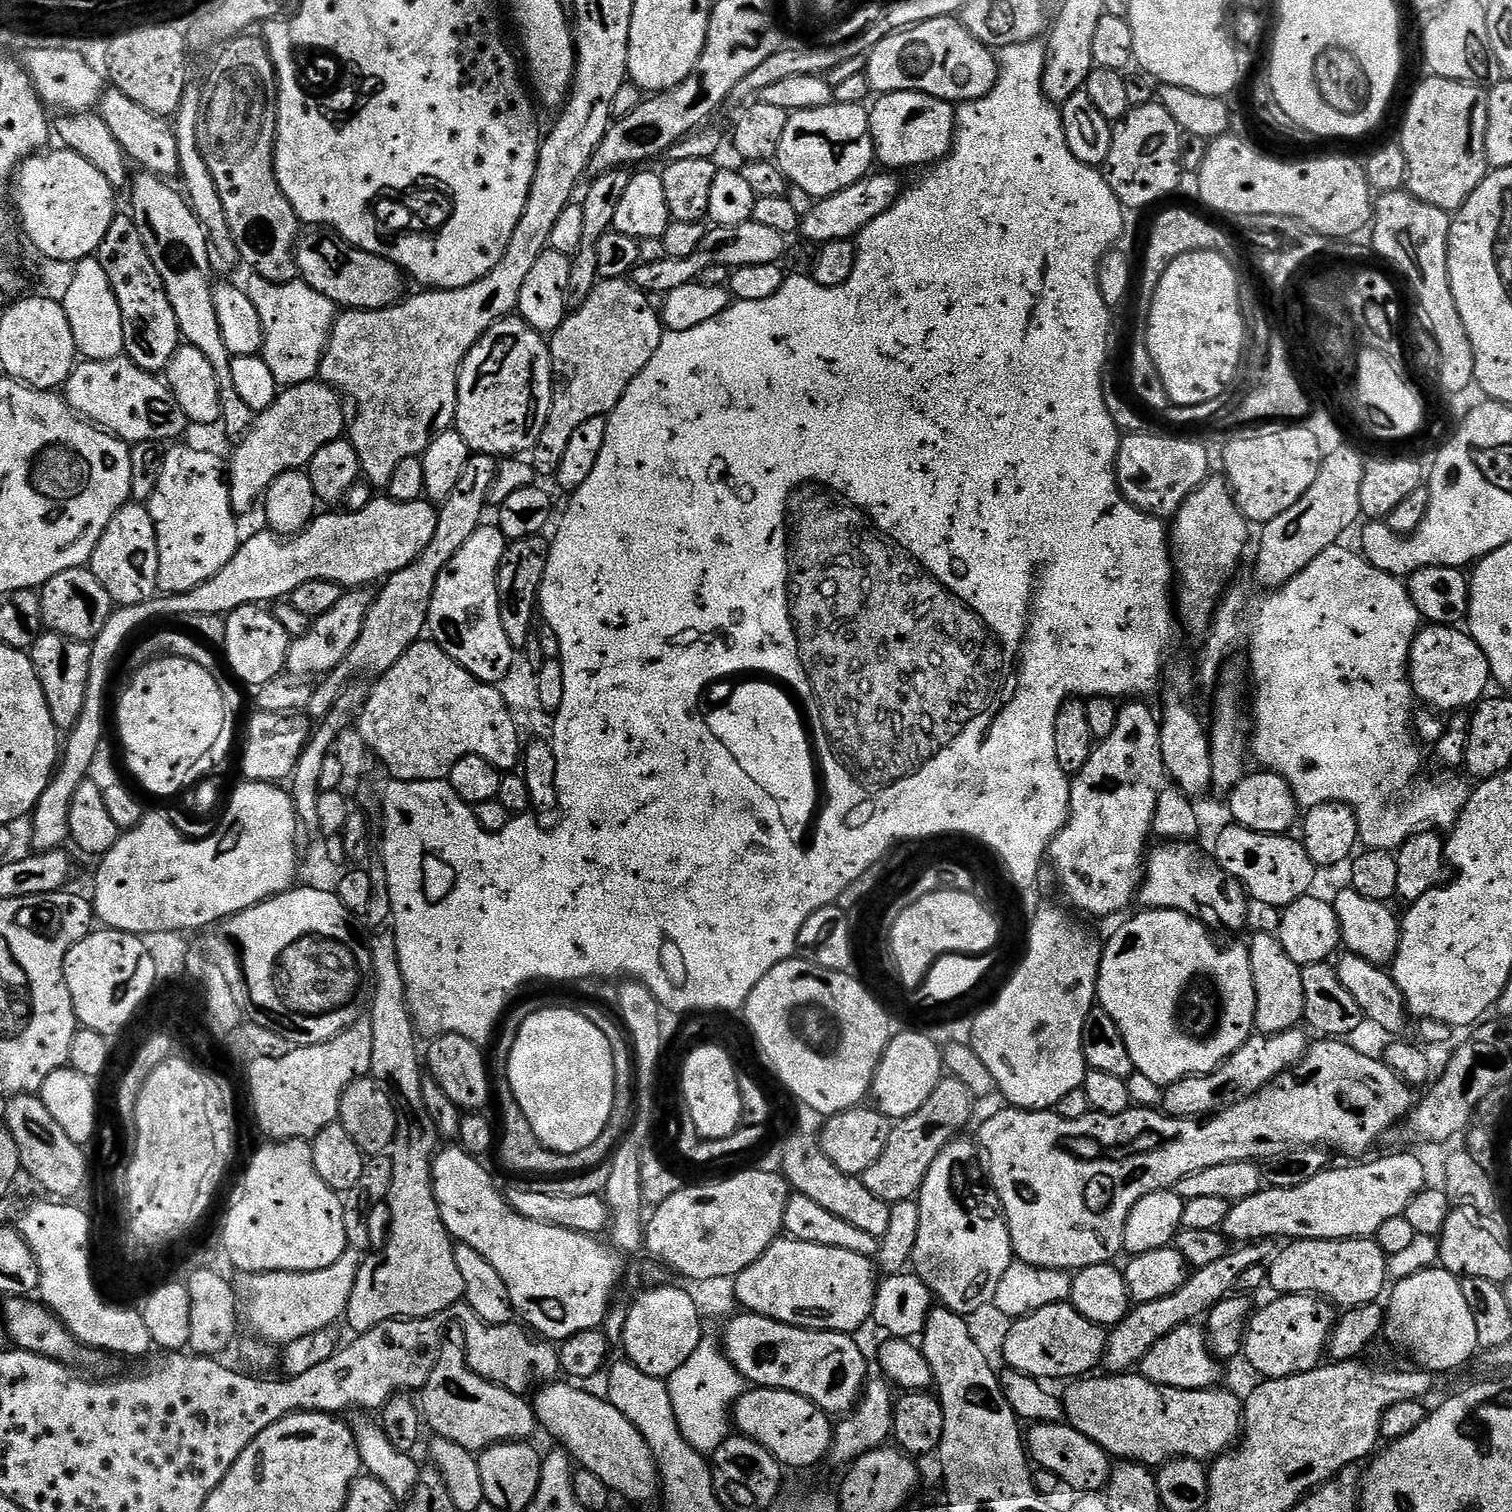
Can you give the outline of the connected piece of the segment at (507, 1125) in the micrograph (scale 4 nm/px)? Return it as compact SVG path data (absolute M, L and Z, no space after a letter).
M494 1044L490 1052L490 1068L493 1073L500 1072L500 1076L493 1075L490 1080L490 1088L494 1093L494 1100L500 1103L500 1116L504 1119L504 1133L498 1136L498 1152L500 1148L500 1160L512 1172L524 1172L528 1168L530 1154L532 1154L532 1172L536 1178L559 1178L562 1176L574 1176L578 1172L588 1172L592 1168L596 1168L605 1163L613 1155L614 1149L617 1147L617 1137L612 1134L605 1134L598 1138L598 1142L594 1142L586 1150L578 1150L578 1154L558 1154L549 1148L543 1148L538 1142L538 1138L534 1134L534 1130L530 1126L530 1122L526 1118L526 1114L522 1114L522 1106L518 1106L518 1102L512 1093L512 1087L508 1085L507 1073L508 1059L510 1058L510 1050L512 1048L504 1048L504 1044Z

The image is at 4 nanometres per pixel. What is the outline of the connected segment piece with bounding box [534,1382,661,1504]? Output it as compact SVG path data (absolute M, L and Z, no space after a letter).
M549 1382L535 1393L537 1396L536 1400L534 1399L534 1409L539 1427L545 1428L560 1443L557 1445L567 1452L580 1468L590 1470L590 1474L598 1474L598 1478L606 1482L609 1493L616 1495L617 1492L618 1495L625 1496L636 1504L644 1504L655 1496L657 1499L661 1486L660 1474L656 1471L656 1460L652 1456L652 1448L642 1438L640 1431L632 1425L630 1418L626 1418L626 1414L622 1414L622 1410L615 1408L603 1395L591 1396L575 1383L560 1383Z

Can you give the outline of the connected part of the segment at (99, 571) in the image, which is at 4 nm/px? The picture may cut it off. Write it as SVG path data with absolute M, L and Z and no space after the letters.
M129 502L110 518L110 526L102 534L90 561L90 570L110 594L113 605L125 608L151 600L158 589L158 542L154 522L147 507Z

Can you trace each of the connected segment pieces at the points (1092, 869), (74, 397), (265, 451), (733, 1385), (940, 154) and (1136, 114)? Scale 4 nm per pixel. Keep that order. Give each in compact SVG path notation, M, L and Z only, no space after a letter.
M1124 702L1119 705L1114 730L1110 730L1108 737L1093 747L1090 762L1086 762L1086 766L1082 766L1082 770L1071 777L1068 821L1064 823L1063 830L1048 843L1047 863L1052 863L1056 880L1077 913L1112 916L1130 907L1132 900L1134 904L1138 896L1146 863L1146 849L1149 847L1148 836L1153 835L1154 806L1158 806L1158 794L1166 787L1166 773L1160 753L1160 722L1157 713L1152 713L1144 704L1147 703Z
M123 355L112 360L84 360L73 368L63 386L68 407L82 420L112 433L129 445L142 442L165 442L180 436L190 421L178 406L174 394L159 375L146 372Z
M323 382L293 384L277 395L265 412L253 419L250 430L239 437L232 457L226 460L228 502L233 512L243 514L261 503L274 478L287 472L307 469L309 462L330 442L346 432L346 416L337 389Z
M711 1338L701 1340L698 1348L694 1350L694 1354L690 1354L690 1358L686 1358L686 1362L682 1362L682 1366L678 1366L678 1370L674 1370L674 1374L667 1377L666 1383L670 1402L674 1406L674 1418L678 1418L678 1426L682 1430L686 1442L690 1442L690 1446L694 1446L694 1450L699 1452L705 1454L716 1452L718 1446L722 1446L722 1442L727 1440L730 1435L730 1413L746 1388L744 1377L728 1361L723 1347L717 1341L715 1344Z
M885 92L876 105L871 105L868 113L872 151L885 169L916 168L919 164L931 166L947 156L956 139L956 108L949 101L939 100L925 92Z
M1159 102L1131 107L1121 120L1115 121L1110 154L1102 171L1110 190L1114 190L1125 209L1148 208L1166 199L1179 186L1181 135L1180 127Z

